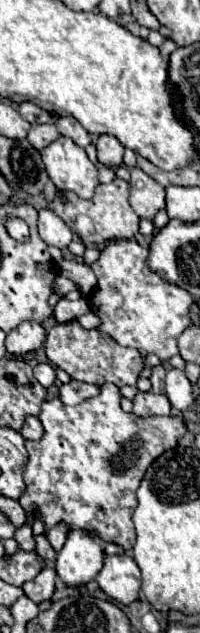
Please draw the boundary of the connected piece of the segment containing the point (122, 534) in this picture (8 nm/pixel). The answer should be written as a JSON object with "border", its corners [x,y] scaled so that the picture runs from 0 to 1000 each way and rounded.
{"border":[[[520,607],[480,629],[390,641],[330,641],[300,629],[250,629],[210,638],[190,660],[220,670],[220,692],[130,698],[130,777],[90,793],[130,803],[140,815],[180,796],[200,818],[230,825],[230,837],[320,821],[350,834],[480,840],[520,856],[600,859],[660,875],[680,850],[660,831],[660,809],[690,799],[680,774],[720,742],[920,689],[910,660],[700,660],[680,654],[630,654],[600,645],[600,619],[570,607]]]}

